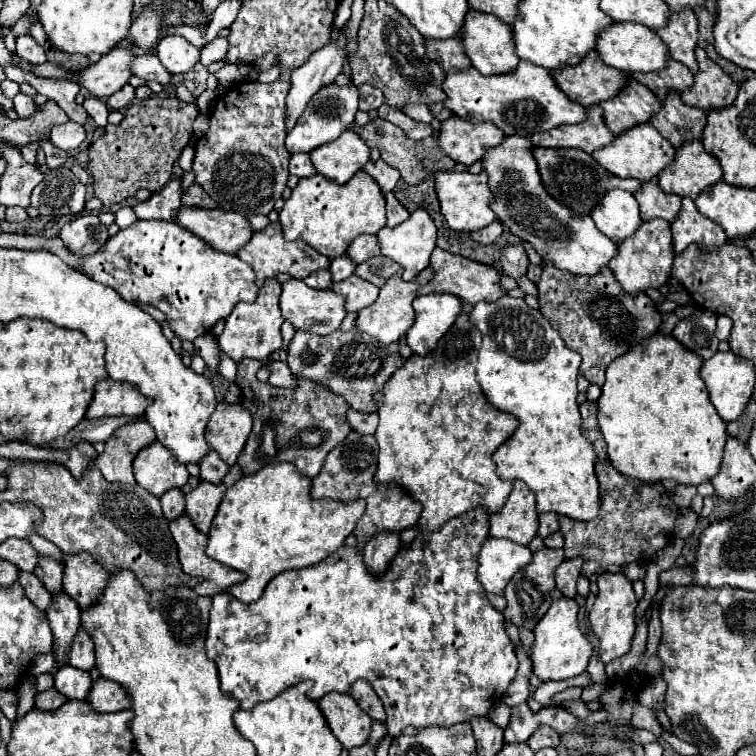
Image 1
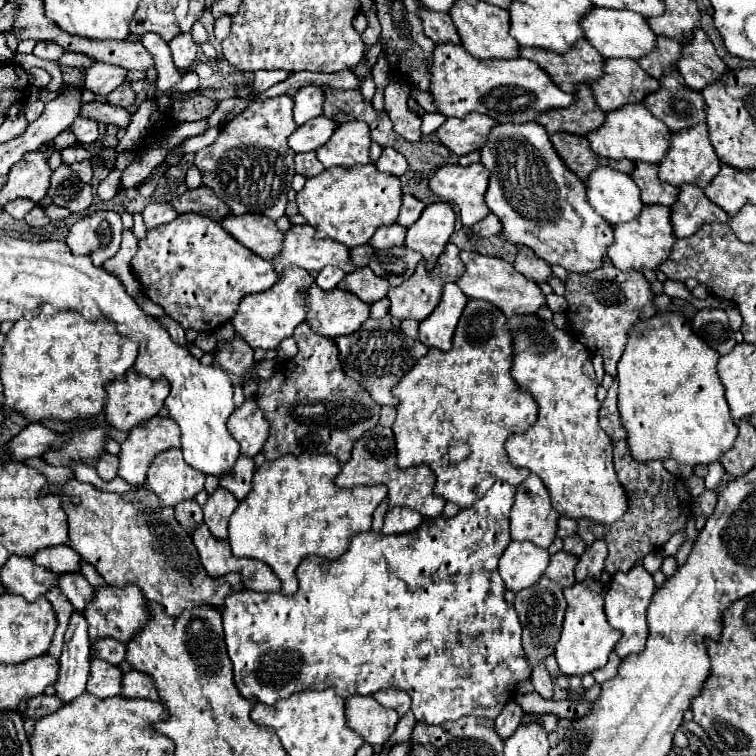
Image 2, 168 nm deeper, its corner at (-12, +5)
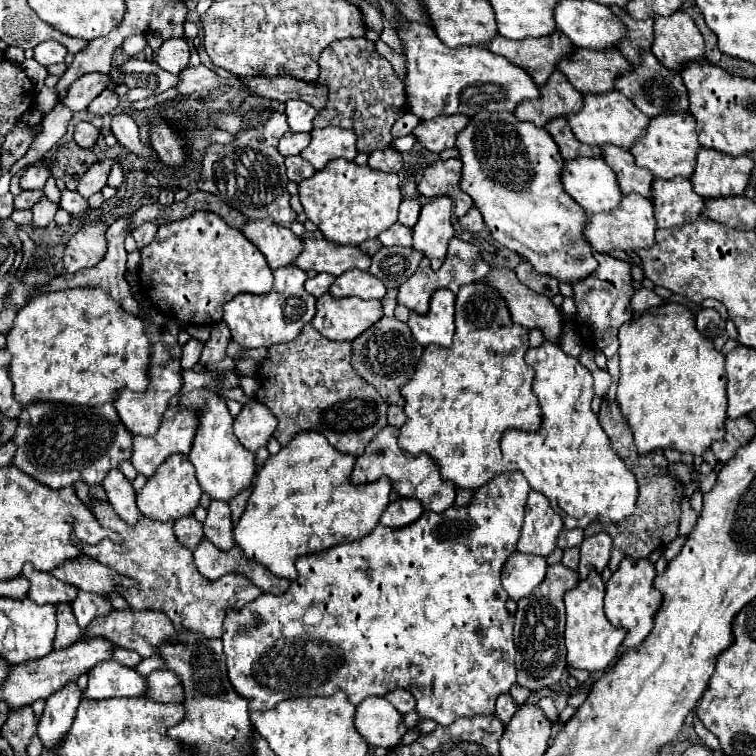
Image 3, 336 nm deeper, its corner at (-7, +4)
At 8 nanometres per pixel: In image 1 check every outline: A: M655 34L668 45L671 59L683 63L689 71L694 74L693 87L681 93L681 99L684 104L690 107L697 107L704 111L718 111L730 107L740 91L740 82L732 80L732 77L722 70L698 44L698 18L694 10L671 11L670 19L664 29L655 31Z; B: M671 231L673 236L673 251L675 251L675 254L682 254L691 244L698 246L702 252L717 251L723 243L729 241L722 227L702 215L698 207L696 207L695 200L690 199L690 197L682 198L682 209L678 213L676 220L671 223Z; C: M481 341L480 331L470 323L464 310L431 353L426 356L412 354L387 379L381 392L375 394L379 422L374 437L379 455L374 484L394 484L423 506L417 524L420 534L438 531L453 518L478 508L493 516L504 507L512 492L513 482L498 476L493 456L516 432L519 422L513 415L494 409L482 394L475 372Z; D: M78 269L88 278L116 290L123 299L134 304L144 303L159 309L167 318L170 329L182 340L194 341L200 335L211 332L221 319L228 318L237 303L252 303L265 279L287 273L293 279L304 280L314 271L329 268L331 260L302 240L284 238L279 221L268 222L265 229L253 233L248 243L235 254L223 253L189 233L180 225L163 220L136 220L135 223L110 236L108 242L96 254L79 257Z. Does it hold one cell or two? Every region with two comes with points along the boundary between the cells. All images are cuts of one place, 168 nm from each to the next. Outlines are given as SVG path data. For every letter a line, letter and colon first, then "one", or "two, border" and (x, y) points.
A: two, border (697, 46), (694, 54), (698, 69), (694, 74)
B: one
C: one
D: two, border (234, 254), (251, 268), (254, 273), (254, 282), (259, 287)

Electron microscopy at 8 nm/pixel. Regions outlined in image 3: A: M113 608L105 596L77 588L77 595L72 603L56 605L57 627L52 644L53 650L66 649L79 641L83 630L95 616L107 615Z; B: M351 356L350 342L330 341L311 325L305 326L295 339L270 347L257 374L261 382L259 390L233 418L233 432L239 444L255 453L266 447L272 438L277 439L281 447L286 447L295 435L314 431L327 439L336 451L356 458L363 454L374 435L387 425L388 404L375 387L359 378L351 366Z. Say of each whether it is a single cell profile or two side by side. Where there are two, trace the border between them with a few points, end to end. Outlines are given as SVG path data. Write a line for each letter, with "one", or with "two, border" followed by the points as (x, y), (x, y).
A: two, border (70, 604), (75, 621), (82, 630)
B: two, border (253, 399), (260, 402), (276, 418), (277, 424), (271, 435), (272, 437)

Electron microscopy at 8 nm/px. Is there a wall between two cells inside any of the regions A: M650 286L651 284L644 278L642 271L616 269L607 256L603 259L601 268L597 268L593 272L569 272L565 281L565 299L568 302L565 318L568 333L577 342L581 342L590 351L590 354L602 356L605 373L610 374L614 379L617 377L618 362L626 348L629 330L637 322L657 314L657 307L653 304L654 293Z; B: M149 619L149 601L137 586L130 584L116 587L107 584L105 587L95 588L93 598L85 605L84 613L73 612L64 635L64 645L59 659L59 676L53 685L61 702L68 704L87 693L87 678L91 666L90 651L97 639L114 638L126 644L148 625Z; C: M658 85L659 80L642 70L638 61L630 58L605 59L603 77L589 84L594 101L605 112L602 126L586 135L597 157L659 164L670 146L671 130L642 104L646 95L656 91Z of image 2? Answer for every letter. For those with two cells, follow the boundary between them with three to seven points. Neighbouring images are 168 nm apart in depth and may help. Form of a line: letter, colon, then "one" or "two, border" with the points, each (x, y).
A: one
B: two, border (83, 614), (87, 624), (87, 636), (91, 648)
C: two, border (641, 103), (631, 102), (615, 109), (610, 109), (605, 113)

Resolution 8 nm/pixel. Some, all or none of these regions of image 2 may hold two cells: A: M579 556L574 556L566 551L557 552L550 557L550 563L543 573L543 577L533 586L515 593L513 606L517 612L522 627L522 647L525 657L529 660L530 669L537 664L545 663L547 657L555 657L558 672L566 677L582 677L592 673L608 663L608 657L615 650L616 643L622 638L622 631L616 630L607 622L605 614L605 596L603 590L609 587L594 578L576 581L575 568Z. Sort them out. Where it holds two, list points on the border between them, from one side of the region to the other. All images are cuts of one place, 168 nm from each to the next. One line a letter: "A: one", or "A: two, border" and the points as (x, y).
A: two, border (576, 581), (562, 591), (566, 607), (560, 634), (554, 648), (555, 656)

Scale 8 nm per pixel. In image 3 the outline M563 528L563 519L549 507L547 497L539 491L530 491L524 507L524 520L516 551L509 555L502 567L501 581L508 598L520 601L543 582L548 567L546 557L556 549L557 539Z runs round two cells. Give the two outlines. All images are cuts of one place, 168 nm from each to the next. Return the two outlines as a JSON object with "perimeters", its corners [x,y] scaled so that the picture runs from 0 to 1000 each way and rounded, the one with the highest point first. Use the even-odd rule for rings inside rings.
{"perimeters":[[[[713,649],[698,652],[693,688],[683,729],[724,737],[735,726],[745,687],[726,671],[724,657]]],[[[681,729],[665,746],[663,769],[672,791],[688,795],[718,770],[725,746],[722,737]]]]}

